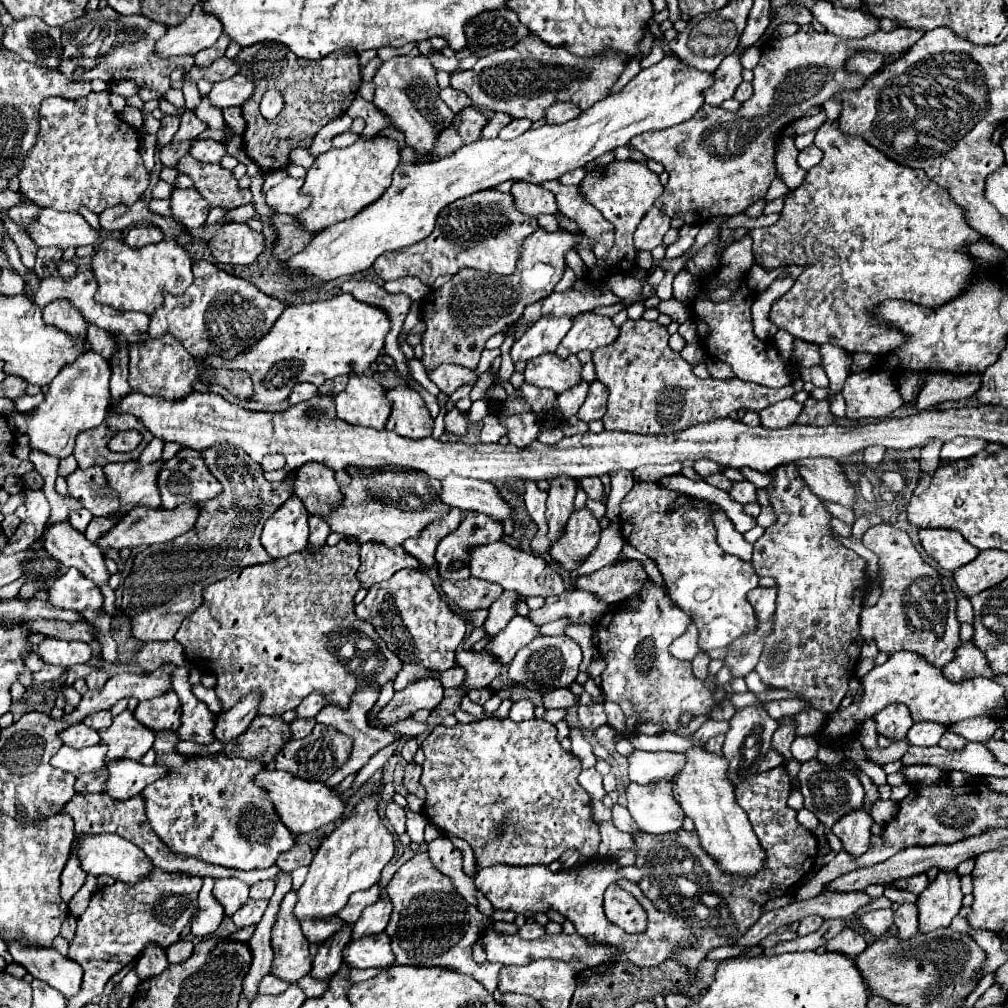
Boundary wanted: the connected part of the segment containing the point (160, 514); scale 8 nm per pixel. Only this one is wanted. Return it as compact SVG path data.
M180 505L174 509L150 509L150 507L134 507L124 519L120 519L108 533L104 533L96 545L100 547L102 553L106 553L106 549L116 549L122 551L126 547L134 549L134 547L142 547L142 545L154 545L154 543L164 543L168 539L174 539L176 535L184 535L184 531L188 531L188 527L192 527L192 523L196 523L196 515L198 515L198 505Z

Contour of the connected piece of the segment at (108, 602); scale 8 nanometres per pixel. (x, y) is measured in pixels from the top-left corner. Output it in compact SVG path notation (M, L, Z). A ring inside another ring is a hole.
M108 581L106 583L102 583L102 595L104 595L104 611L106 613L110 613L112 617L118 617L118 613L116 613L116 607L114 607L114 591L110 589L110 585L108 585Z

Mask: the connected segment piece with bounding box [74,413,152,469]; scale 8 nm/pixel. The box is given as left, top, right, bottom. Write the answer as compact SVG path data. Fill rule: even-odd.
M110 413L96 429L88 429L82 431L76 439L76 449L74 449L74 457L78 461L80 467L92 467L92 465L108 465L114 461L130 461L130 459L138 459L140 453L144 451L144 447L150 443L152 435L148 435L148 431L144 431L144 427L140 427L138 419L132 419L132 415L116 415ZM128 429L136 429L142 433L142 443L130 451L130 453L112 453L108 451L108 441L120 433L120 431L128 431Z

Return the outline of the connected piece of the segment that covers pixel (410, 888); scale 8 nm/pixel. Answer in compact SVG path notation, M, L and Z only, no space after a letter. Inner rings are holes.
M426 851L416 853L406 861L392 877L386 887L390 901L394 903L386 935L390 937L396 963L414 965L414 967L444 967L472 976L480 982L489 993L497 989L499 973L503 967L500 963L474 963L472 945L482 935L482 929L490 921L514 921L514 911L494 911L492 917L482 915L474 905L466 903L460 893L454 891L452 879L440 873Z

